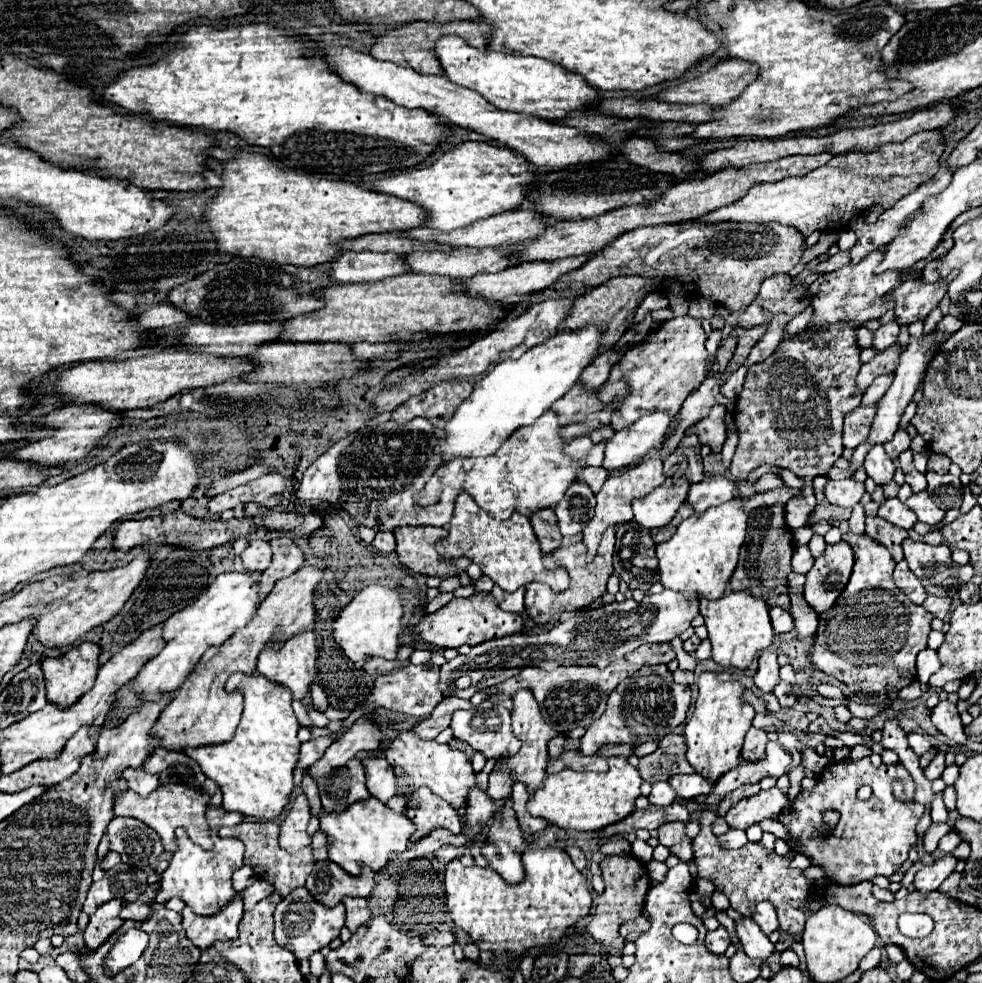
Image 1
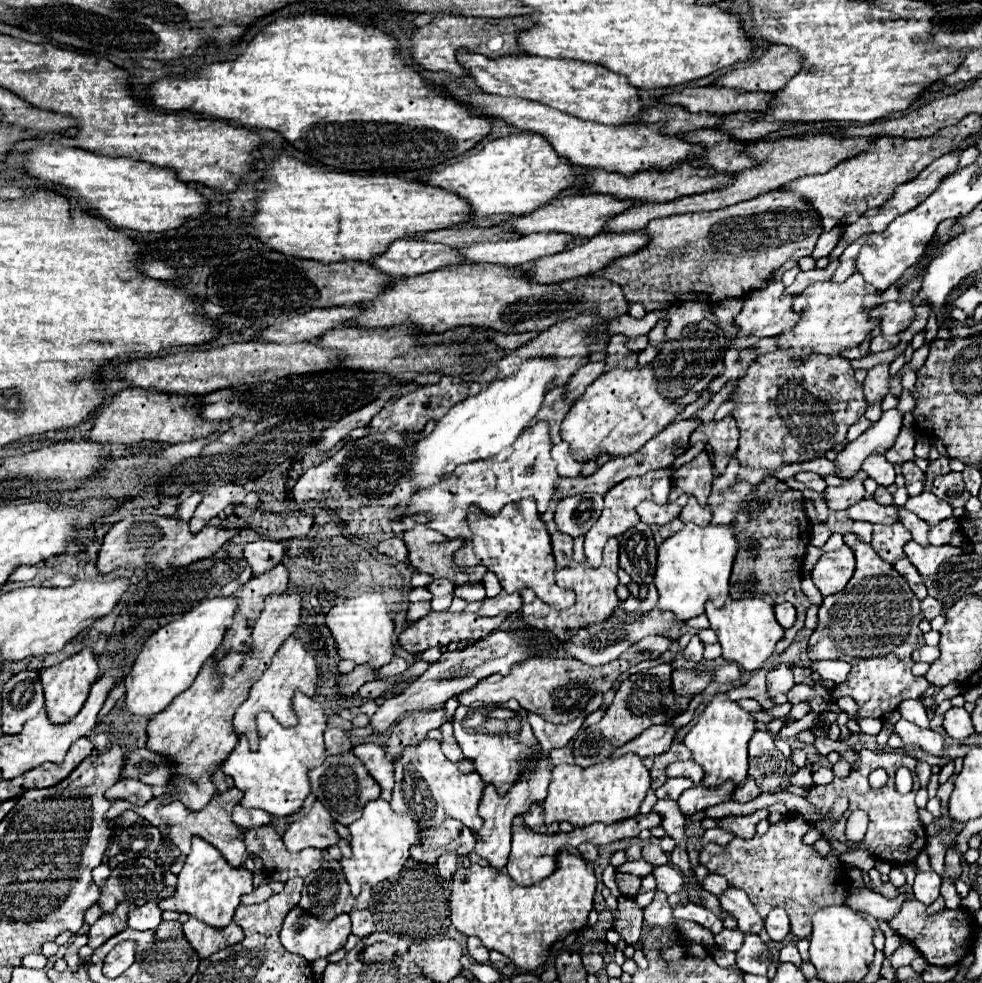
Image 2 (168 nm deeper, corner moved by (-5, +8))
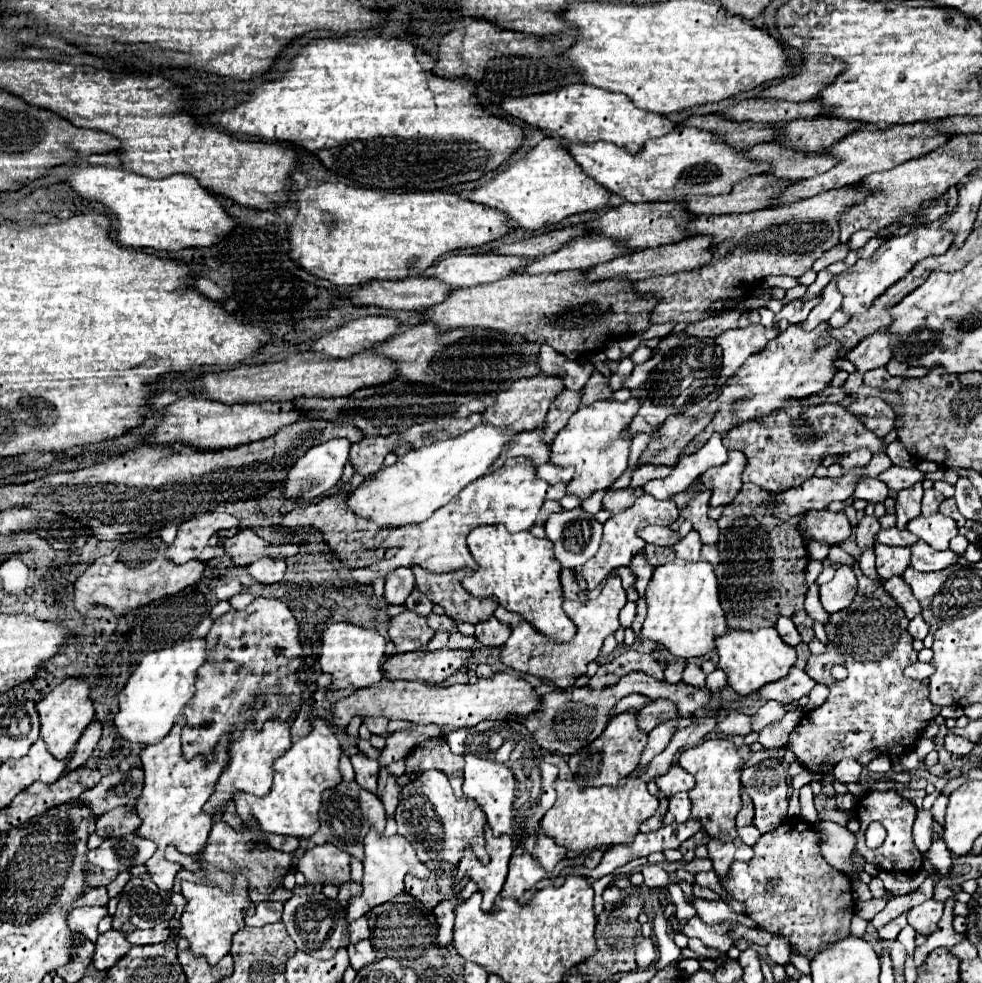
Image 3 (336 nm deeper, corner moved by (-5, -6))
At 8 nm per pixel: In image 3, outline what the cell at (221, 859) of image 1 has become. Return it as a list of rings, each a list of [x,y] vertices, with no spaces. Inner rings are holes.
[[[234,876],[234,890],[224,892],[218,886],[196,884],[196,882],[182,882],[182,896],[188,900],[180,918],[178,934],[190,940],[190,946],[196,954],[204,954],[210,966],[216,966],[222,956],[230,952],[232,934],[244,928],[244,916],[255,914],[254,902],[248,898],[248,882],[244,876]]]

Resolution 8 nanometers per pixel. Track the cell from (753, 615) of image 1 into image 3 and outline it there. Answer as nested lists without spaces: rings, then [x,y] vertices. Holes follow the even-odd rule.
[[[760,628],[756,632],[746,630],[728,630],[726,634],[718,636],[716,642],[718,650],[718,668],[728,674],[728,684],[740,694],[748,696],[750,692],[760,690],[764,684],[780,680],[788,674],[790,666],[796,662],[796,652],[792,646],[782,642],[776,628]]]

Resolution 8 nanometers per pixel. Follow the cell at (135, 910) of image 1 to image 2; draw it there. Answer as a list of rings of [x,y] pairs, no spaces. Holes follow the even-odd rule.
[[[156,902],[144,904],[142,908],[132,908],[128,912],[128,926],[134,930],[152,930],[162,922],[162,910]]]

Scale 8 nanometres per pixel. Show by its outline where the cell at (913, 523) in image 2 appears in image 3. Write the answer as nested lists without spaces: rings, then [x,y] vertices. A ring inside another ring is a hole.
[[[918,540],[914,546],[910,546],[912,550],[912,562],[910,566],[920,570],[920,572],[934,572],[934,570],[942,570],[948,568],[950,564],[954,564],[958,560],[958,554],[954,554],[952,550],[934,550],[932,546],[928,546],[926,542]]]

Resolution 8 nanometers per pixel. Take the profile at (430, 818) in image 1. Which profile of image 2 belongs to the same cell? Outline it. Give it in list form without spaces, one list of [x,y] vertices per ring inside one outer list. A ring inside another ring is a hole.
[[[446,820],[438,828],[428,828],[420,832],[422,840],[410,848],[410,858],[428,866],[436,866],[436,860],[444,854],[468,856],[474,850],[472,832],[456,820]]]

